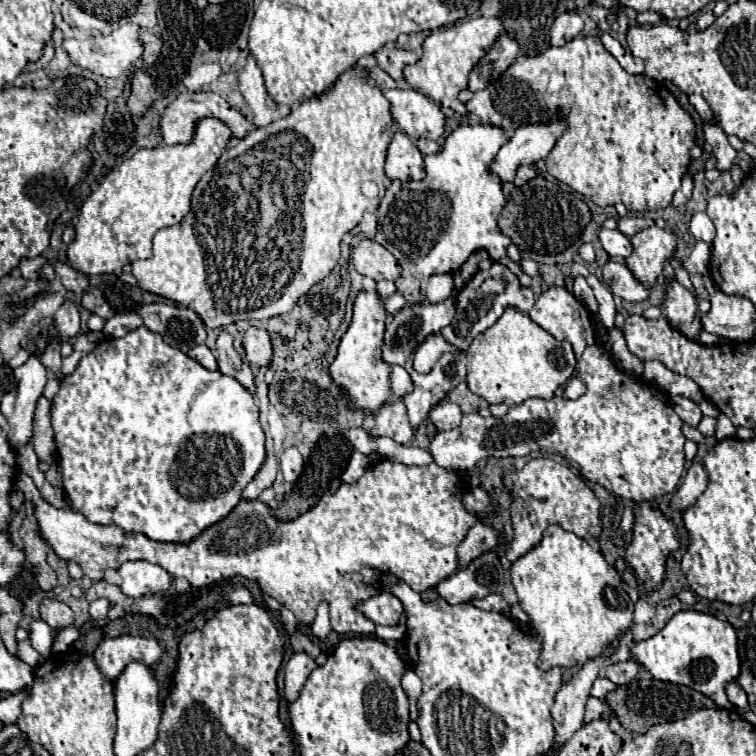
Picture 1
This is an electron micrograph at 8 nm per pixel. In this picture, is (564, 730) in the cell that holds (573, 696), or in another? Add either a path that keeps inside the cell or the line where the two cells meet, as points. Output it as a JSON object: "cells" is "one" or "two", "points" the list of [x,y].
{"cells":"one","points":[[569,714]]}

